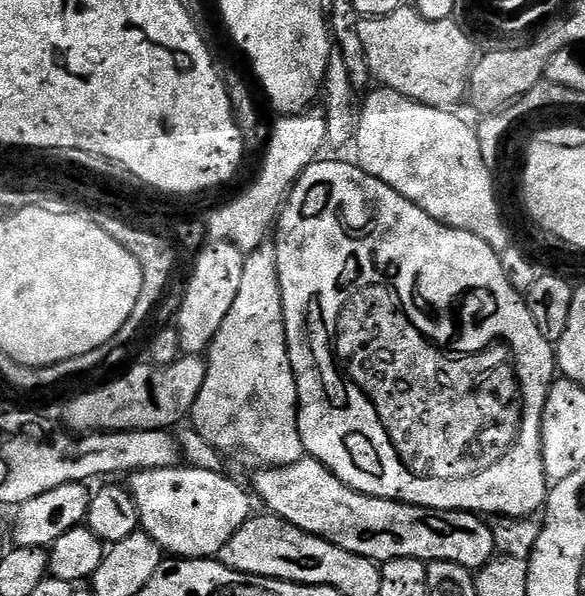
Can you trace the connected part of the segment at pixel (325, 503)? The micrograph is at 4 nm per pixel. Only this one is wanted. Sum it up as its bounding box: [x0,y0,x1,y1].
[253,456,496,572]

